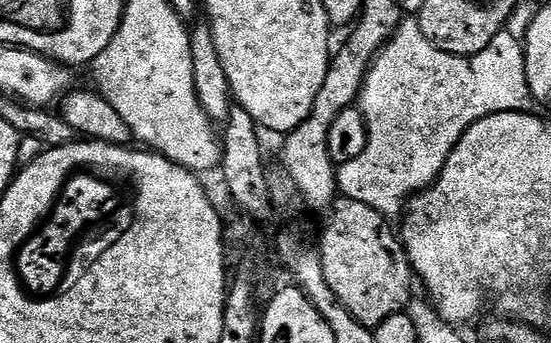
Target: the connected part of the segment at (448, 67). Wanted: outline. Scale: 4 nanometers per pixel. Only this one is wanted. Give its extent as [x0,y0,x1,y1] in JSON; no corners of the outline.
[337,18,534,221]

